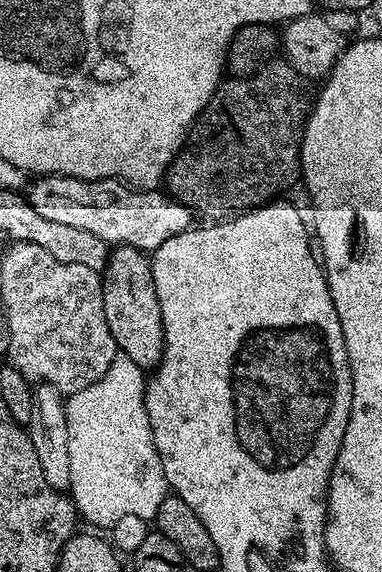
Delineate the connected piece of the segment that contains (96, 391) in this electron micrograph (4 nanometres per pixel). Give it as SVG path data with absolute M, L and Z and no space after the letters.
M117 354L110 362L110 370L98 378L86 390L78 390L67 397L66 434L70 438L70 499L77 513L93 524L96 530L111 529L118 518L126 514L138 514L138 518L155 521L158 506L170 494L158 450L154 446L154 434L150 430L150 414L146 414L144 390L146 387L145 369L139 368L130 358Z

